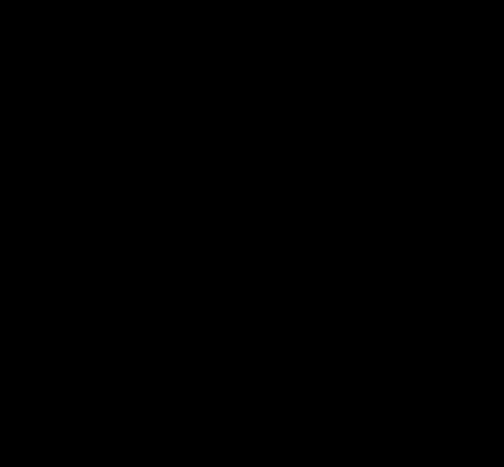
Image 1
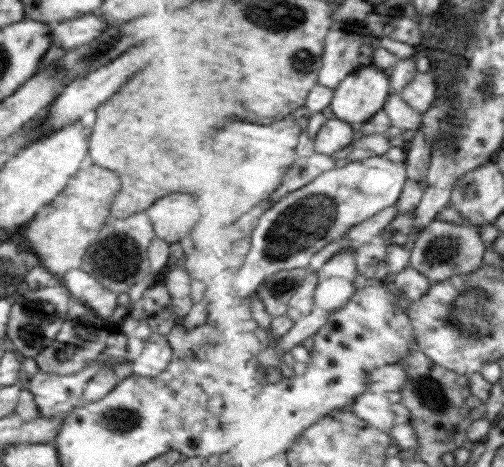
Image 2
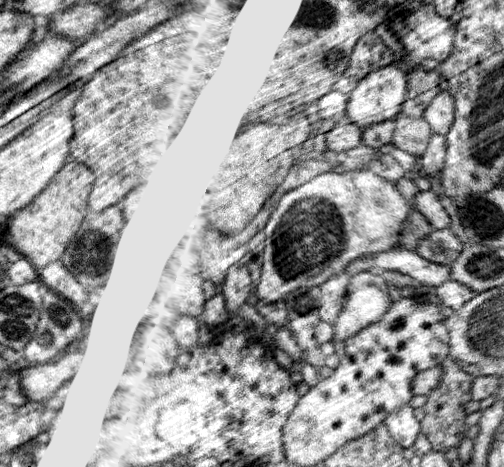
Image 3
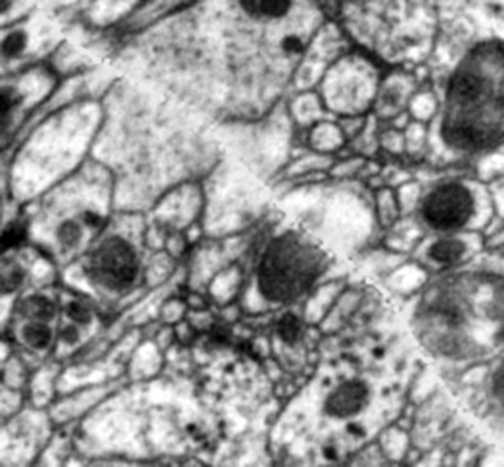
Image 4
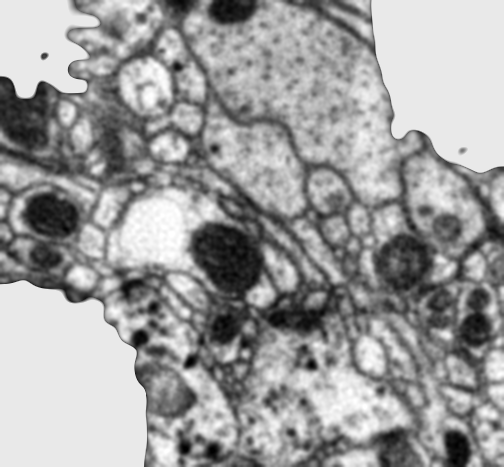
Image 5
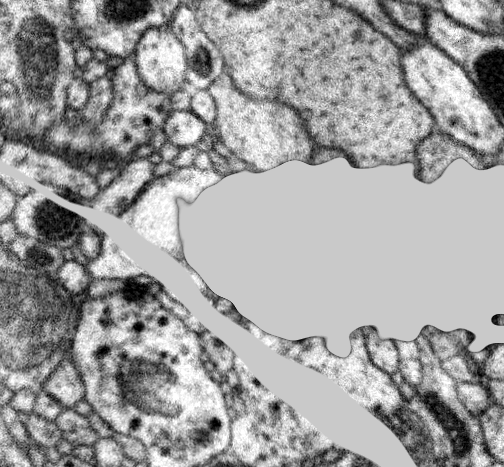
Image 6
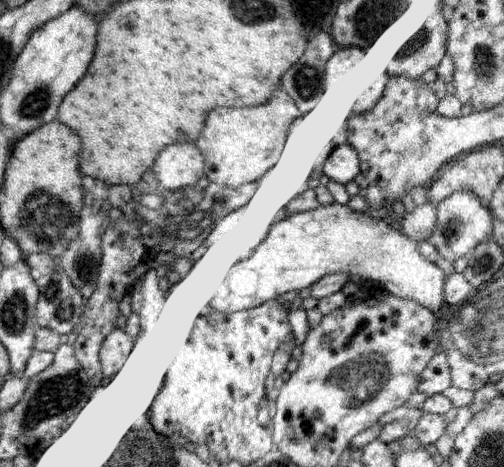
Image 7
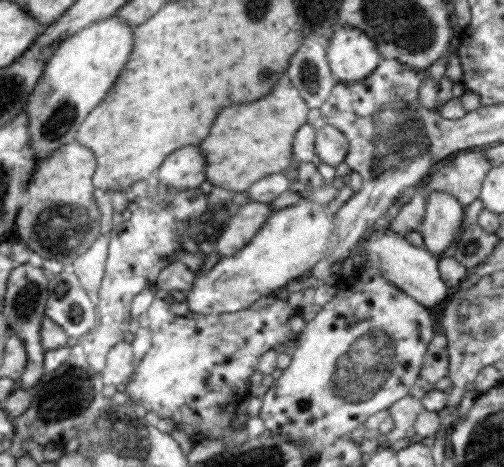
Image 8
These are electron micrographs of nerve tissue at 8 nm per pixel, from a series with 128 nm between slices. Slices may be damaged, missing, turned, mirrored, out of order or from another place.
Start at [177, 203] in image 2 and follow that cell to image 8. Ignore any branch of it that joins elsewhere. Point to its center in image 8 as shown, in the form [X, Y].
[184, 170]

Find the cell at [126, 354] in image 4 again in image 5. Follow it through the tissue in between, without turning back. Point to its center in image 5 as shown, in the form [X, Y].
[402, 367]

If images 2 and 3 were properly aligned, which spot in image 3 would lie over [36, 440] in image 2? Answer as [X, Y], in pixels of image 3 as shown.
[20, 433]

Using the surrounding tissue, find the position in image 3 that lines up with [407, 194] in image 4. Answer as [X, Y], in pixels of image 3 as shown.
[436, 205]

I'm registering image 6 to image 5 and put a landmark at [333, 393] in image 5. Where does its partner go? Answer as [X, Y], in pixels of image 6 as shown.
[345, 377]

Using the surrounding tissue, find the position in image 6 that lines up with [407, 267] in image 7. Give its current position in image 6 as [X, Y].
[106, 258]

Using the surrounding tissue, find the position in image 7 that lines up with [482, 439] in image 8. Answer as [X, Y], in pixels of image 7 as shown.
[478, 445]

